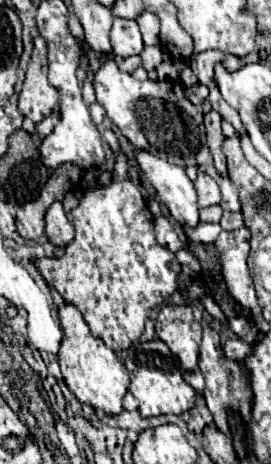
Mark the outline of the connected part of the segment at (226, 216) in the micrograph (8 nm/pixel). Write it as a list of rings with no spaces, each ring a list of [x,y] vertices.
[[[225,210],[223,216],[221,216],[221,228],[223,230],[237,230],[243,226],[243,218],[241,218],[241,212],[231,212],[231,210]]]

